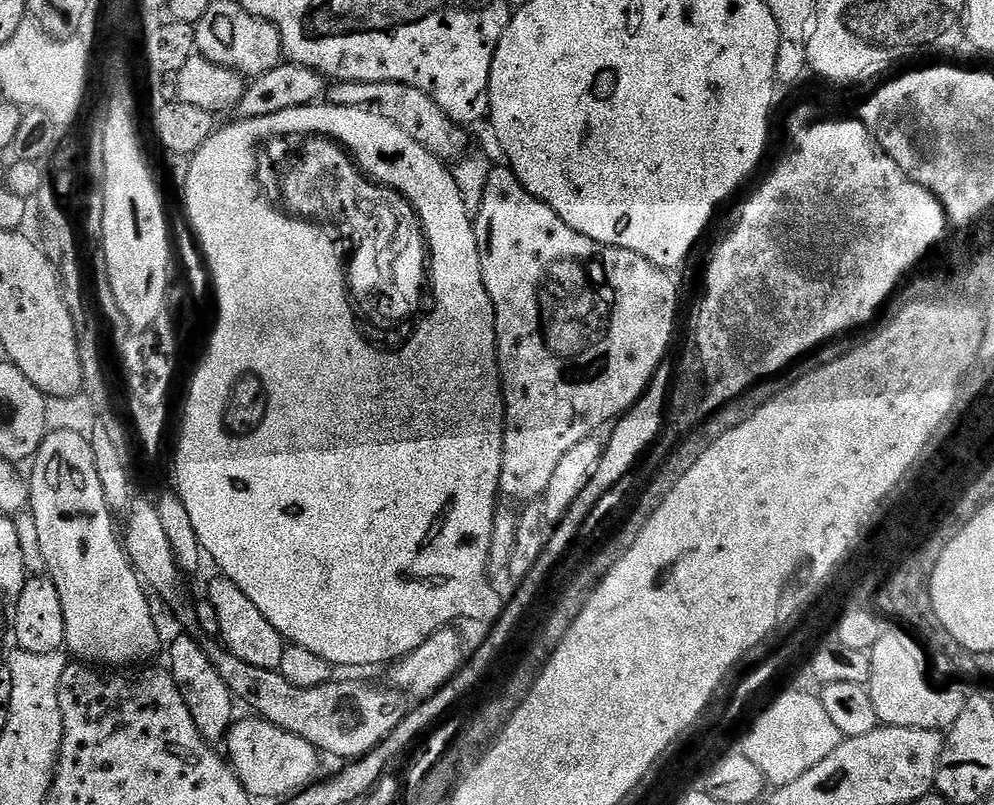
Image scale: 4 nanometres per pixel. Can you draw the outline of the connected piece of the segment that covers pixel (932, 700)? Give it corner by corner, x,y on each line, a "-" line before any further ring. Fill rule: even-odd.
911,631
908,632
884,632
877,638
876,645
870,648
872,673
866,687
874,702
876,719
889,728
947,730
958,714
962,714
962,706
970,695
969,689
948,688
939,692
931,688
928,685
928,660
920,649
921,641

